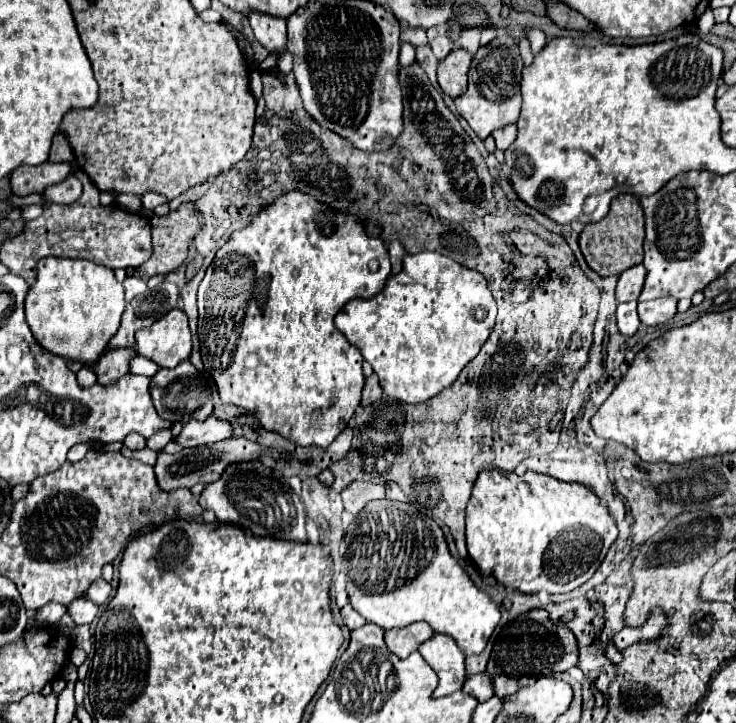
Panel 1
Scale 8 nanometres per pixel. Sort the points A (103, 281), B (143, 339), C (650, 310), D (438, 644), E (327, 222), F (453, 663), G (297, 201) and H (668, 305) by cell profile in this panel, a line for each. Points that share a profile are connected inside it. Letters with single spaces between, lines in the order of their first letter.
A
B
C H
D F
E G

